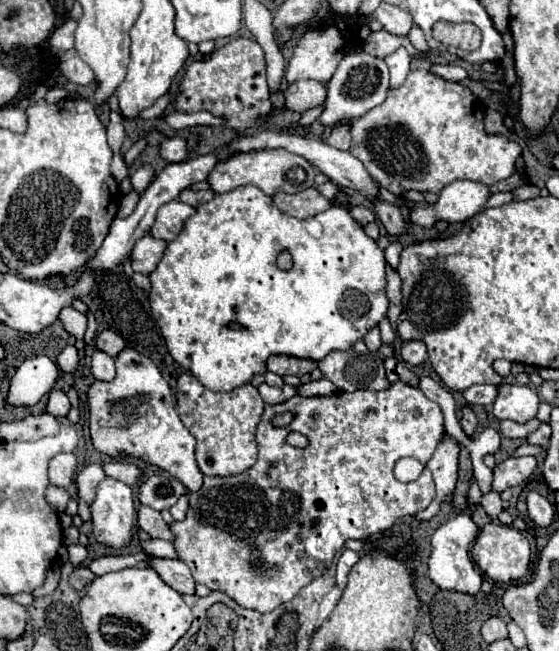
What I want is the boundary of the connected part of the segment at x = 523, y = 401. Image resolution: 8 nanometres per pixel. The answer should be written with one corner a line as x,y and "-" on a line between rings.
506,382
500,386
492,406
492,414
500,420
528,422
538,412
538,394
532,386

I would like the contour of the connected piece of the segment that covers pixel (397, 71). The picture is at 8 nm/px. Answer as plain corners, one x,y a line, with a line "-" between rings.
400,47
395,53
386,56
384,62
390,68
390,88
398,88
411,70
411,56
404,47

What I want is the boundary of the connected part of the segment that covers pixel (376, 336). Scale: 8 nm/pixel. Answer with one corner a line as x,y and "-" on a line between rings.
372,328
366,336
364,336
364,344
368,346
370,352
376,352
380,346
382,346
382,340
380,340
380,330
378,328

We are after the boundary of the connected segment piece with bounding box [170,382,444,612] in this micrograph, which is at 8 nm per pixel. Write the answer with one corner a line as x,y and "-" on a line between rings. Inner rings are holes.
394,382
380,392
356,390
314,398
292,396
282,404
268,404
256,432
256,464
236,476
204,476
202,488
188,494
190,510
186,520
170,524
178,560
192,570
198,584
226,592
242,608
272,612
280,604
290,602
300,588
322,576
346,540
360,540
384,532
392,528
398,518
414,516
428,508
434,500
430,470
426,468
418,480
408,484
398,482
392,470
394,464
406,456
426,464
442,436
444,418
440,406
428,400
420,388
406,382
-
276,412
296,412
296,416
290,424
278,428
272,426
-
290,430
308,436
310,446
304,450
288,446
286,436

